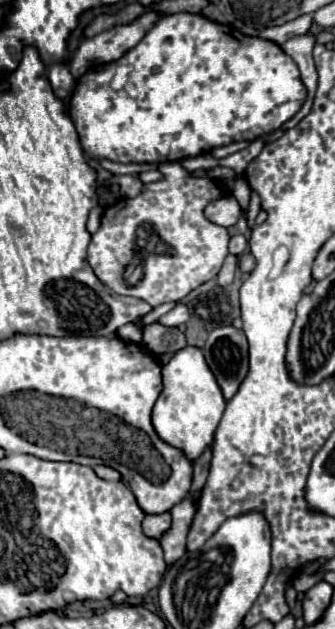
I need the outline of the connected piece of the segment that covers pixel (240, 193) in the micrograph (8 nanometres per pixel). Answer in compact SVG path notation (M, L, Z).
M237 175L237 177L235 177L233 197L239 201L239 205L243 207L243 211L247 211L247 205L249 205L249 197L251 197L251 187L249 187L249 183L247 183L245 175Z

